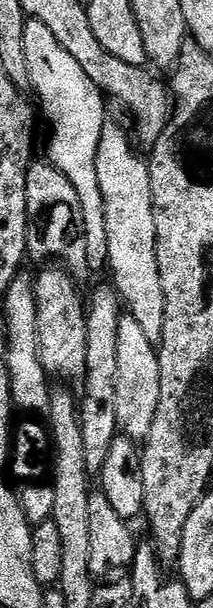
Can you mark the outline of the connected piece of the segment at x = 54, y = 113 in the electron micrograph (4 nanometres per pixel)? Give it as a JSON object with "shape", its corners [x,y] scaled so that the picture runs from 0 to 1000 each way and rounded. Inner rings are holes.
{"shape":[[[131,31],[113,38],[117,90],[103,113],[131,118],[131,133],[160,151],[188,158],[188,173],[216,191],[244,197],[244,234],[225,238],[221,263],[366,314],[376,329],[376,365],[394,368],[404,426],[418,444],[488,442],[507,434],[507,395],[498,393],[498,347],[479,334],[479,308],[460,308],[460,229],[498,209],[488,199],[493,155],[385,117],[347,90],[235,58],[216,38]]]}

